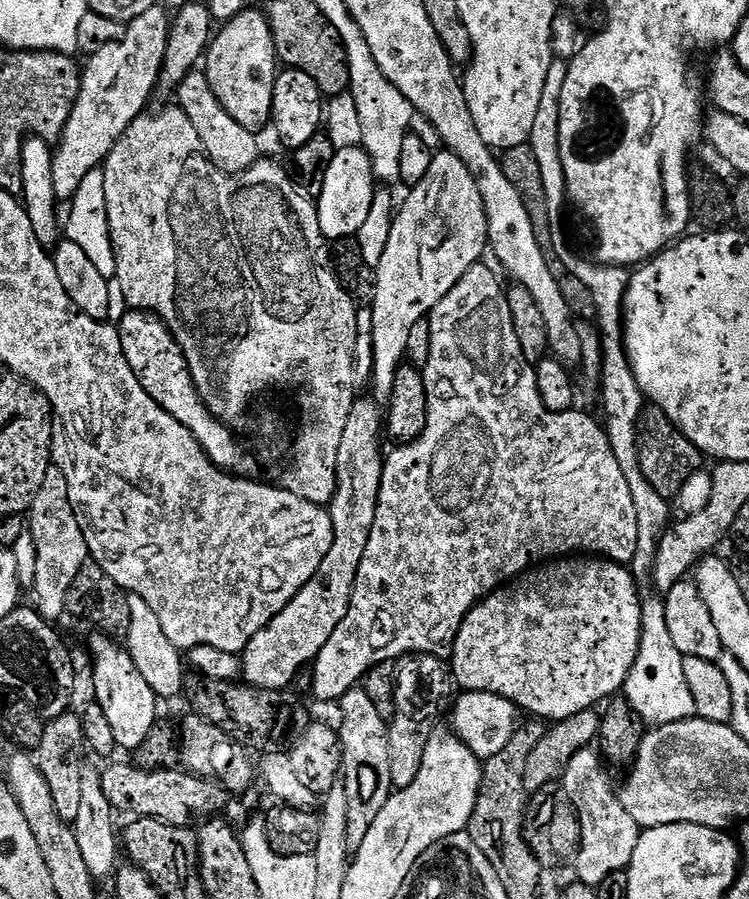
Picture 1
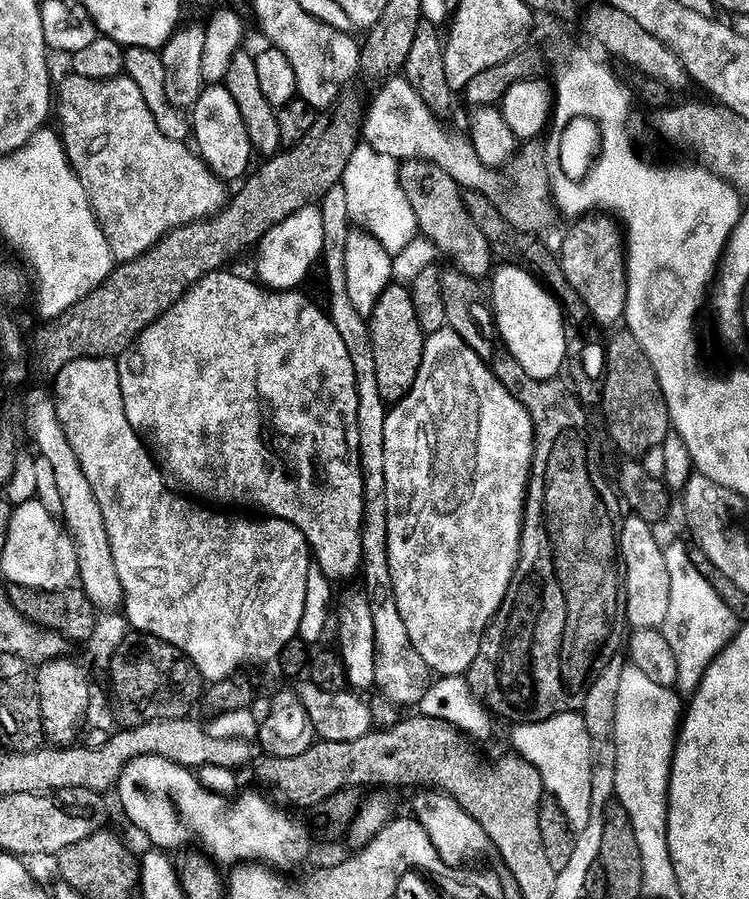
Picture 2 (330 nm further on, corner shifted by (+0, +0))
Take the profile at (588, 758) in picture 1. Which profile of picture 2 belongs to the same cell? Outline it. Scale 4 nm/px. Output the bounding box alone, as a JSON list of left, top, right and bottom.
[511,710,594,833]

